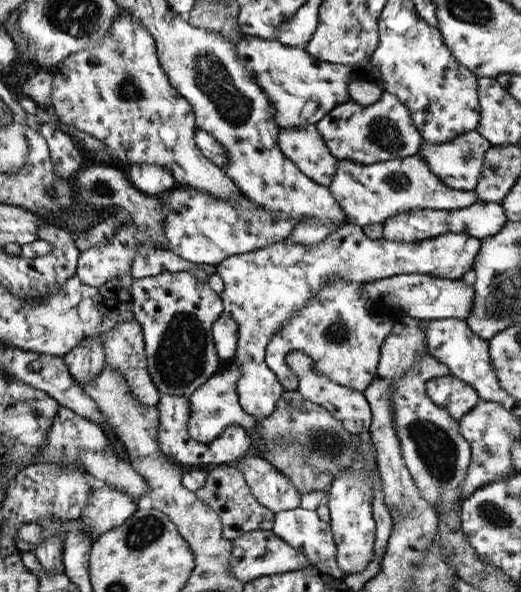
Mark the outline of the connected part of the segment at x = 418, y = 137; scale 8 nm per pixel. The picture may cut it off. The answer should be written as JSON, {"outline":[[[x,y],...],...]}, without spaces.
{"outline":[[[383,92],[381,98],[370,105],[360,105],[354,101],[337,105],[315,124],[334,157],[339,160],[355,161],[360,165],[414,156],[424,142],[423,134],[415,125],[410,110],[399,97],[388,92]]]}

